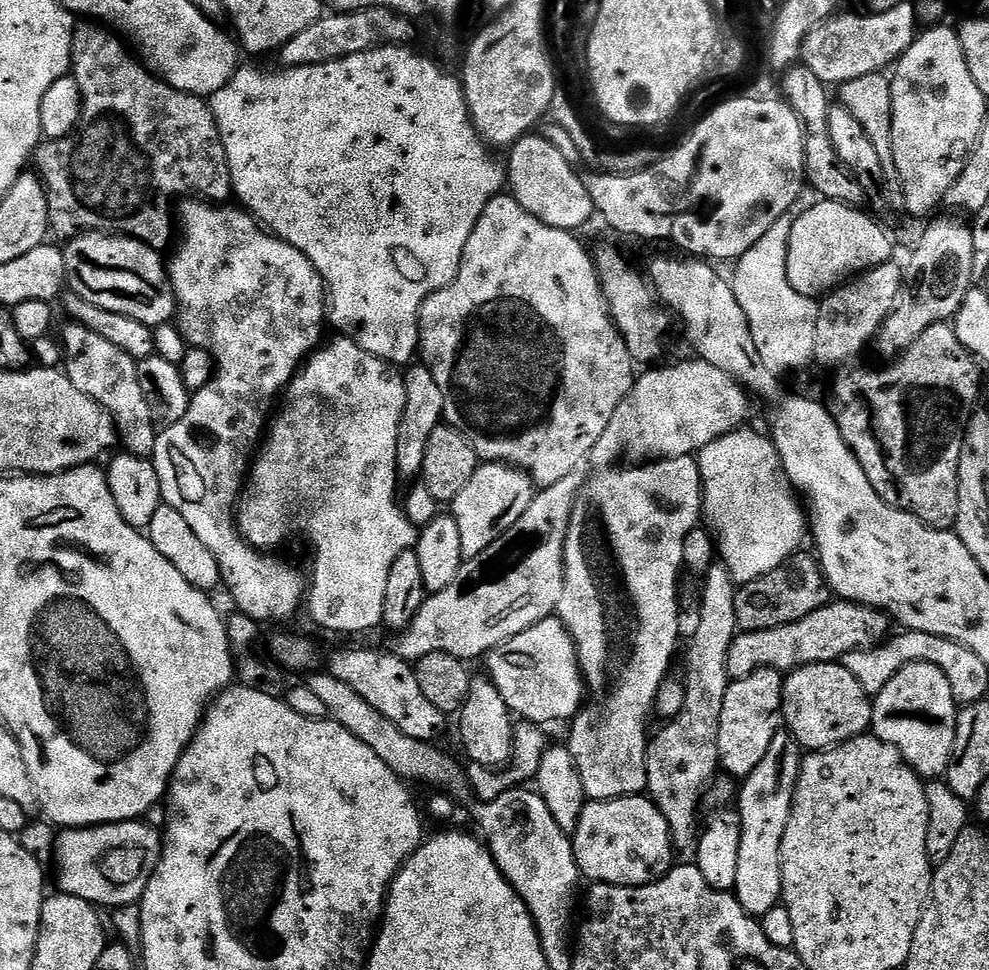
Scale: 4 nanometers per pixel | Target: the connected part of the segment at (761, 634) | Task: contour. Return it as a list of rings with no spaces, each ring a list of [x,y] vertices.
[[[837,599],[814,610],[814,614],[806,614],[806,618],[793,624],[757,632],[740,632],[730,646],[729,681],[750,678],[750,674],[763,668],[776,668],[787,674],[811,664],[843,661],[846,654],[858,652],[861,648],[874,648],[889,639],[888,624],[890,625],[889,617],[879,608]]]

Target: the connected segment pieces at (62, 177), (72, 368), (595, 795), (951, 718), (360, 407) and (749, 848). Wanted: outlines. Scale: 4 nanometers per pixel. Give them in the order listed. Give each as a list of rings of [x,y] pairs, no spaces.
[[[77,23],[76,29],[72,31],[72,66],[70,75],[72,79],[78,82],[80,96],[84,100],[84,104],[80,108],[80,122],[68,135],[62,138],[57,140],[45,139],[36,150],[34,166],[36,164],[37,170],[35,169],[35,171],[38,173],[44,190],[48,194],[48,222],[51,231],[55,235],[57,232],[58,235],[64,236],[63,238],[71,238],[85,230],[111,230],[116,234],[134,236],[137,240],[146,242],[152,248],[164,250],[164,247],[172,240],[172,220],[174,224],[176,196],[184,198],[189,194],[195,194],[197,197],[203,198],[208,202],[231,201],[234,193],[232,190],[232,179],[230,178],[230,166],[228,165],[226,150],[218,130],[218,122],[212,113],[211,103],[203,96],[186,94],[182,90],[170,86],[167,82],[160,79],[155,72],[145,67],[135,55],[132,57],[128,53],[127,47],[129,48],[129,45],[115,31],[109,30],[99,23]]]
[[[68,322],[60,340],[68,351],[66,374],[70,382],[74,382],[82,394],[94,398],[94,402],[110,413],[122,448],[124,444],[123,451],[129,456],[151,457],[156,445],[158,425],[146,402],[146,394],[142,394],[142,382],[138,382],[138,361],[126,354],[126,350],[114,346],[114,342],[102,338],[102,334],[94,334],[94,330],[75,322]]]
[[[683,456],[682,458],[674,458],[673,460],[658,460],[655,462],[644,462],[639,466],[632,466],[636,468],[624,468],[625,466],[613,466],[610,468],[605,468],[603,470],[597,471],[595,473],[596,477],[585,486],[584,490],[579,492],[575,497],[574,505],[572,507],[572,522],[568,527],[568,545],[564,548],[564,593],[560,599],[560,606],[558,609],[558,618],[563,621],[563,623],[568,628],[569,632],[572,633],[572,637],[576,639],[576,646],[580,653],[580,663],[582,665],[582,671],[584,673],[584,679],[586,681],[587,687],[596,695],[596,701],[591,704],[591,702],[585,703],[581,707],[580,711],[576,713],[574,719],[571,721],[570,727],[572,727],[572,733],[569,734],[568,740],[566,740],[566,747],[572,752],[572,757],[574,762],[578,766],[580,771],[580,777],[582,778],[582,784],[584,786],[585,797],[589,801],[593,800],[613,800],[619,796],[635,796],[637,794],[643,793],[648,786],[648,745],[650,743],[650,731],[648,732],[648,719],[652,716],[652,707],[656,704],[656,695],[660,692],[660,683],[668,676],[668,667],[672,664],[672,655],[676,652],[676,642],[681,639],[679,634],[679,614],[682,611],[682,605],[676,601],[676,583],[680,580],[680,570],[685,567],[683,558],[683,544],[686,542],[686,536],[694,531],[695,528],[701,523],[702,520],[702,509],[704,506],[704,483],[700,477],[700,466],[699,463],[693,457]]]
[[[914,662],[902,666],[902,670],[898,670],[898,674],[894,674],[894,678],[890,678],[890,682],[886,682],[884,689],[874,697],[870,732],[882,742],[896,748],[904,761],[925,781],[934,780],[947,773],[954,746],[957,711],[956,695],[950,690],[946,674],[942,674],[942,670],[938,670],[938,666],[930,662]]]
[[[347,338],[339,339],[332,341],[329,339],[323,346],[317,348],[304,361],[288,384],[286,395],[283,397],[284,405],[281,406],[276,421],[274,421],[275,416],[271,421],[266,432],[266,439],[247,473],[246,483],[240,493],[238,527],[244,539],[252,547],[261,550],[280,550],[276,548],[282,547],[291,536],[296,536],[301,532],[312,543],[312,576],[310,572],[310,587],[306,592],[306,612],[308,608],[313,622],[329,628],[332,632],[368,632],[371,628],[381,627],[386,606],[386,582],[390,582],[390,568],[394,566],[394,562],[403,552],[415,549],[418,539],[416,525],[409,522],[403,507],[398,503],[398,498],[396,502],[398,430],[402,422],[402,414],[406,410],[405,373],[397,365],[390,364],[386,360],[379,360],[374,354],[362,350],[356,341]]]
[[[787,730],[774,734],[774,742],[770,742],[766,758],[762,758],[762,762],[754,766],[749,776],[743,777],[742,787],[738,792],[738,811],[742,818],[742,847],[738,850],[738,882],[734,895],[745,912],[757,918],[762,918],[768,911],[774,910],[782,900],[780,851],[792,813],[792,799],[800,777],[801,759],[801,746]]]

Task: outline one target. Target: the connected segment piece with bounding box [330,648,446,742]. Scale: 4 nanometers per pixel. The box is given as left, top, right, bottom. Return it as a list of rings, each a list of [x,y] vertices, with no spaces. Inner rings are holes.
[[[344,648],[332,656],[330,671],[348,686],[354,686],[358,694],[374,705],[379,712],[386,714],[404,734],[410,734],[419,740],[439,741],[444,732],[446,713],[438,710],[426,694],[422,694],[422,686],[418,686],[416,669],[407,660],[397,656],[395,651],[379,652],[376,648]]]

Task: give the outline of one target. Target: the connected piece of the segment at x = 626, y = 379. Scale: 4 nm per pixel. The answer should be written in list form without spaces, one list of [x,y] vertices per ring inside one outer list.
[[[511,194],[495,196],[486,206],[484,216],[478,222],[470,242],[466,242],[460,273],[456,275],[454,282],[430,294],[420,311],[419,351],[422,356],[424,352],[423,363],[432,369],[444,395],[445,417],[457,416],[461,420],[459,423],[481,461],[515,466],[530,475],[533,483],[540,488],[549,488],[568,480],[571,472],[583,460],[585,463],[591,457],[594,442],[602,438],[602,430],[606,430],[610,414],[614,414],[614,410],[618,410],[618,402],[622,402],[622,398],[630,394],[638,375],[630,350],[626,348],[622,334],[608,313],[608,304],[604,301],[592,252],[584,249],[583,242],[576,236],[579,235],[573,234],[567,228],[555,228],[542,222],[525,210]]]

